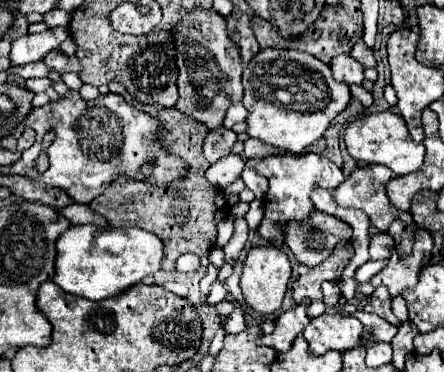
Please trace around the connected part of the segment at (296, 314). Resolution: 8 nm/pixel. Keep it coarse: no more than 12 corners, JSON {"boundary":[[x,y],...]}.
{"boundary":[[298,304],[276,320],[276,330],[260,336],[260,346],[290,350],[294,338],[310,322]]}

